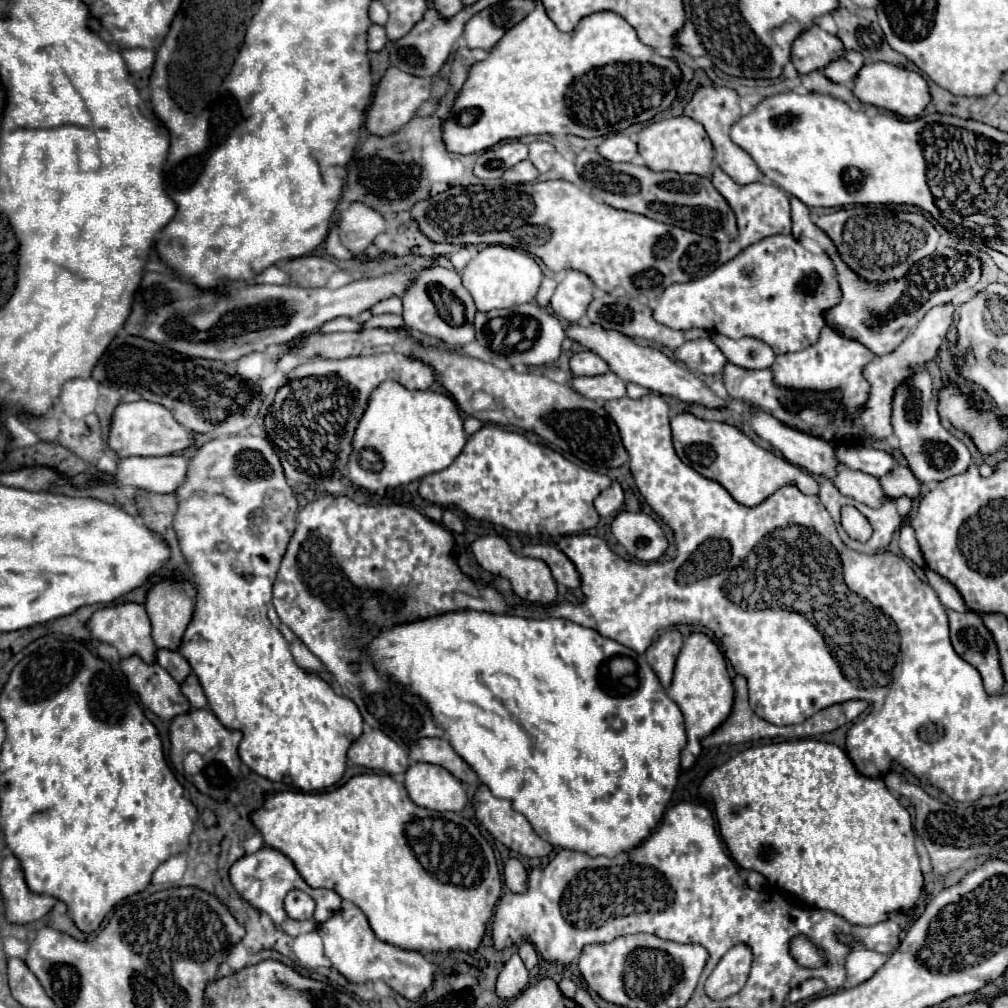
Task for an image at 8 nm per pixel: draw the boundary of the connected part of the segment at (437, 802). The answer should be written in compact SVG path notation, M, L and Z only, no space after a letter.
M414 763L404 773L408 797L432 811L462 811L466 807L464 785L444 767L432 763Z

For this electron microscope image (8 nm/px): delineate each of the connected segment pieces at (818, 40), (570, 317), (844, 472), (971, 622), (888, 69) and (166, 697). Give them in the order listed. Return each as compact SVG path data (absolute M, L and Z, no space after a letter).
M812 25L794 39L790 47L790 61L802 75L826 67L826 63L834 61L842 51L842 41L836 35L830 35L820 27Z
M568 271L558 283L550 299L550 307L558 317L566 319L568 323L576 323L586 315L586 307L592 301L592 289L594 283L588 275L580 271Z
M842 463L838 465L838 475L832 479L832 483L844 495L858 499L860 503L866 503L872 509L878 509L886 501L886 493L882 491L882 485L876 477L866 475L862 471L850 471Z
M948 611L948 619L950 619L950 639L952 639L952 645L954 645L954 651L964 661L968 661L972 667L978 669L978 673L984 679L984 689L986 689L988 695L1000 693L1002 687L1006 685L1006 679L1004 679L1002 665L1000 665L1000 657L998 657L998 645L996 645L992 633L986 629L982 617L978 617L972 611L964 611L964 613Z
M866 63L854 77L854 87L852 87L852 93L862 101L862 103L868 103L868 105L876 105L880 109L888 109L888 111L894 111L902 117L918 117L924 107L930 103L930 93L928 93L928 85L926 81L914 73L914 71L908 71L904 67L898 67L894 63Z
M130 655L120 661L120 669L126 675L130 689L136 691L142 703L160 719L170 721L176 715L190 711L186 697L180 693L180 685L158 663L146 663L138 655Z

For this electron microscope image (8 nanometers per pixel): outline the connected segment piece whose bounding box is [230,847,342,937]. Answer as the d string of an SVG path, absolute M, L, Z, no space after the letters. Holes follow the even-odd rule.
M262 847L252 855L244 855L240 857L232 867L230 867L230 881L234 885L234 889L240 893L240 897L244 901L248 901L254 909L258 909L260 913L268 913L272 917L272 921L286 931L292 937L298 937L310 931L317 931L318 927L322 927L324 921L328 921L334 913L338 913L342 909L342 899L330 891L330 889L312 889L306 885L306 881L300 877L300 873L296 871L294 863L282 855L280 851L272 849L272 847ZM292 889L302 889L306 891L314 901L316 901L316 915L310 920L294 921L288 919L286 911L284 911L284 897L288 891Z

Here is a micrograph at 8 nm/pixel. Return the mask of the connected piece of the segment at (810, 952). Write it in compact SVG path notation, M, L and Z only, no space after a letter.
M798 935L790 941L790 953L802 967L821 967L825 961L824 951L804 935Z

